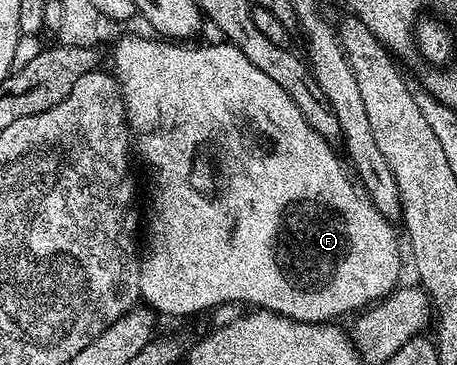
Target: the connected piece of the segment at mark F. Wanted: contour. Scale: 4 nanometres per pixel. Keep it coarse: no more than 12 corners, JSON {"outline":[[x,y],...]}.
{"outline":[[122,37],[140,297],[330,323],[395,226],[234,45]]}

